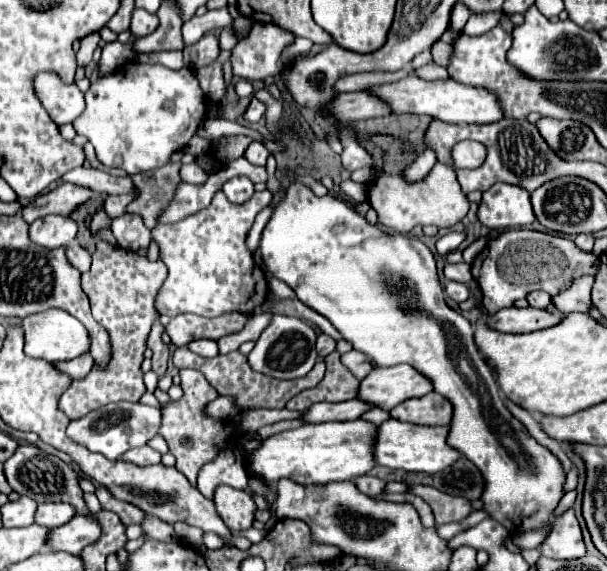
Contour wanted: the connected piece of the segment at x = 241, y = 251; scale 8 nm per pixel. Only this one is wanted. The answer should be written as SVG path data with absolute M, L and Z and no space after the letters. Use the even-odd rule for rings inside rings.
M268 189L256 191L243 205L227 203L221 191L215 193L211 205L201 213L183 221L155 225L151 239L159 247L159 259L167 265L169 275L155 297L155 309L161 315L177 317L195 313L201 317L219 317L227 313L253 313L263 305L269 293L265 273L255 263L245 239L255 223L255 215L271 203Z

